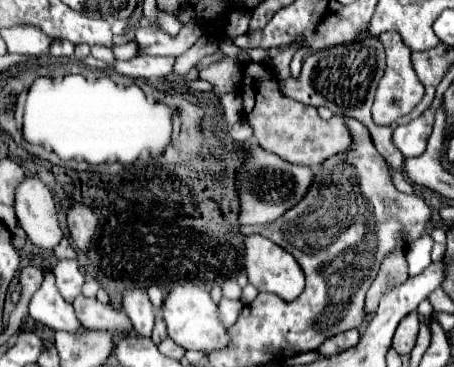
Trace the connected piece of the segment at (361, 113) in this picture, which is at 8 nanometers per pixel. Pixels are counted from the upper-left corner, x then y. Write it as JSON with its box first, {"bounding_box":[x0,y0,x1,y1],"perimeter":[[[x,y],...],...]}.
{"bounding_box":[279,36,403,170],"perimeter":[[[367,36],[337,48],[325,48],[321,52],[311,52],[303,60],[303,70],[299,78],[287,78],[279,80],[281,92],[285,96],[295,98],[307,106],[313,108],[329,108],[333,114],[345,114],[349,118],[355,118],[363,122],[369,132],[371,140],[377,146],[378,152],[394,168],[402,170],[403,155],[391,144],[391,134],[396,128],[396,122],[389,126],[380,126],[373,122],[371,118],[371,106],[373,106],[373,94],[377,90],[377,84],[381,80],[381,72],[385,72],[385,48],[375,36]]]}

